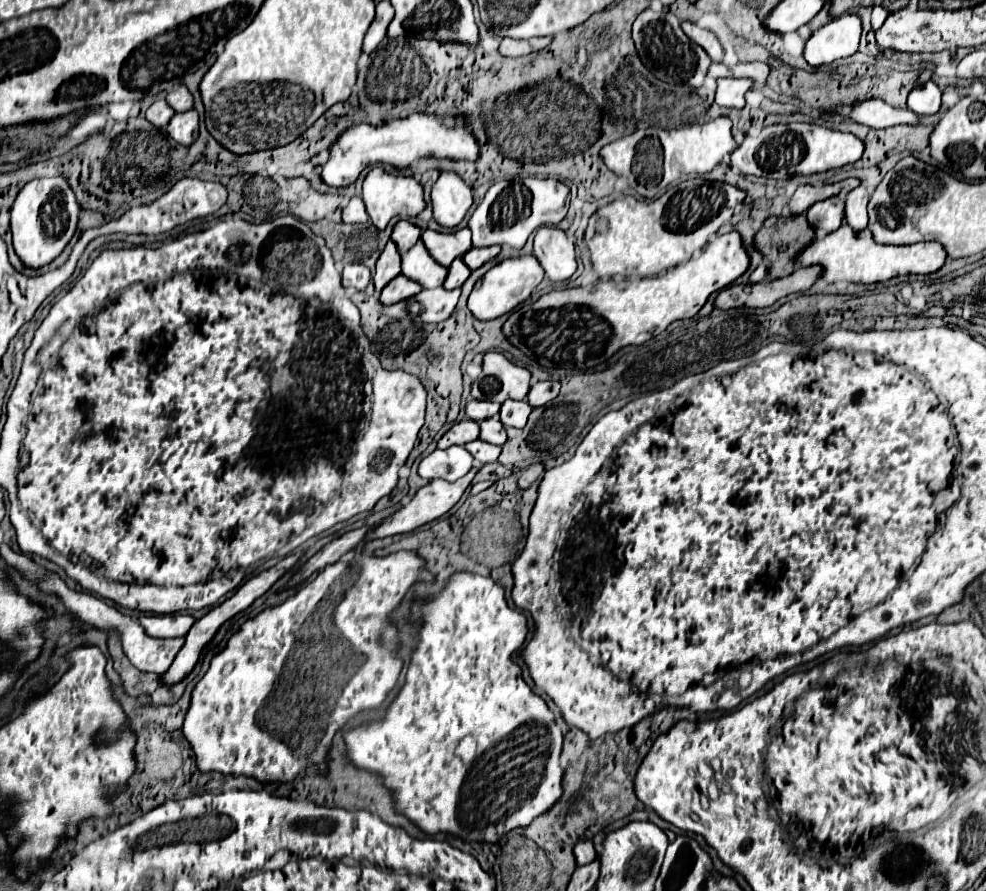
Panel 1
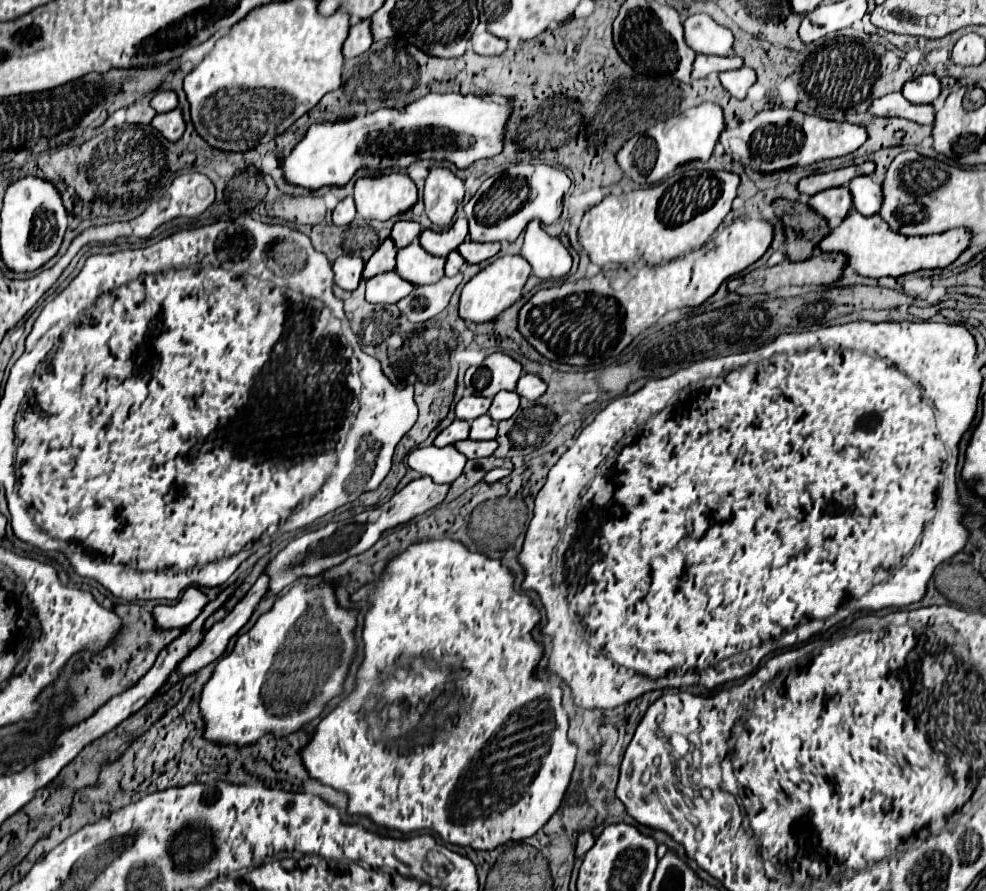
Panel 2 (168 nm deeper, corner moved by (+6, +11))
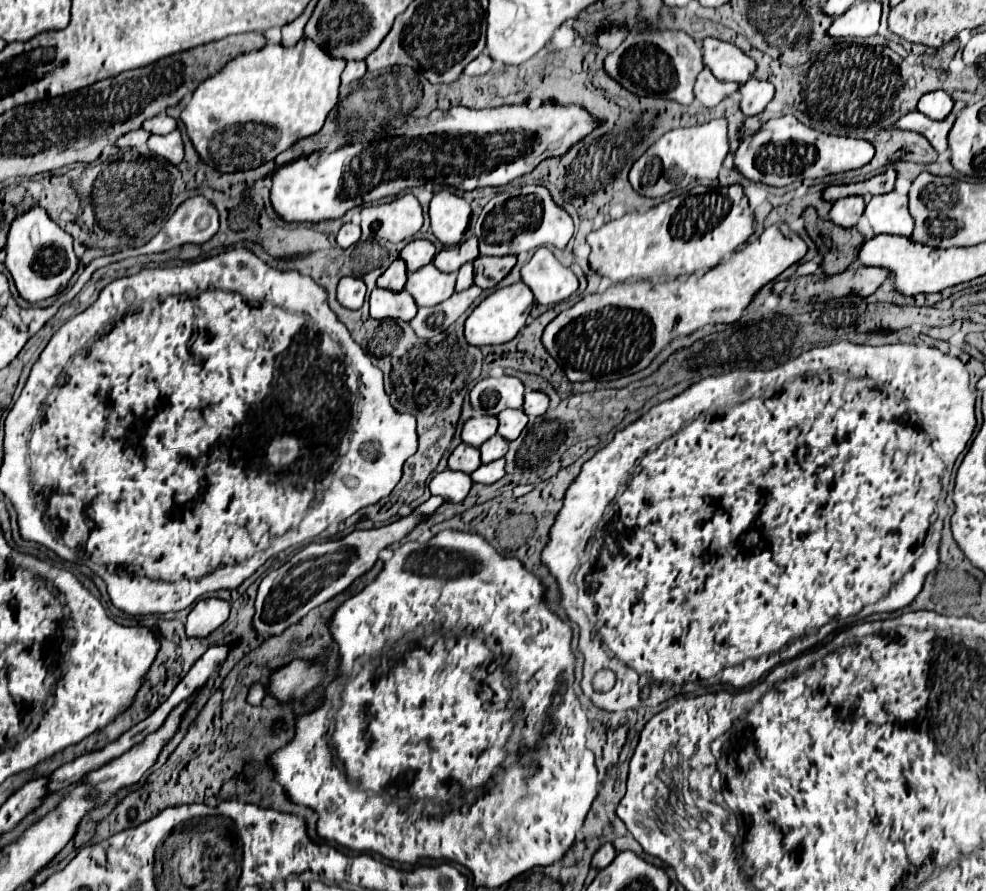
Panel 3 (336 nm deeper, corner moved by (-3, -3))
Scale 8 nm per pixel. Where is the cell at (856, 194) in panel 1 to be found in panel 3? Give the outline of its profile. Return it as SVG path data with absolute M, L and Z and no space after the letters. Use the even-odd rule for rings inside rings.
M946 160L946 162L934 162L934 164L916 164L916 162L896 162L896 172L898 172L898 182L896 182L896 188L890 192L890 194L882 194L882 196L874 196L868 206L866 206L866 212L864 216L868 218L870 226L874 228L876 234L898 234L898 236L912 236L912 230L914 230L914 218L910 216L908 212L908 190L914 182L914 178L922 172L930 172L930 174L936 174L936 176L958 176L956 170L952 168L952 164Z

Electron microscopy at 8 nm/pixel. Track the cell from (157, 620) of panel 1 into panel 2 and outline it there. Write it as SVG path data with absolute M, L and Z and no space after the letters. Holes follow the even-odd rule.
M189 588L177 604L161 604L151 610L153 620L155 620L155 628L161 628L161 630L185 628L187 624L191 624L199 616L201 608L207 602L209 600L203 592L199 592L197 588Z

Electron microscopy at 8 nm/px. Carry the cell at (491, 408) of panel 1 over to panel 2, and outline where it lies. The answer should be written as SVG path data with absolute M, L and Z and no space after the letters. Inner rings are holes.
M465 396L465 398L461 398L457 402L455 414L457 414L457 418L471 422L471 420L487 414L489 406L491 406L489 398L483 398L483 396Z

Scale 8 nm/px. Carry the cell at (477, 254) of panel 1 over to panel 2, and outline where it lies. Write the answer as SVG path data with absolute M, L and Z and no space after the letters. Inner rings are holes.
M465 240L457 250L469 264L479 264L499 252L499 242L473 242Z

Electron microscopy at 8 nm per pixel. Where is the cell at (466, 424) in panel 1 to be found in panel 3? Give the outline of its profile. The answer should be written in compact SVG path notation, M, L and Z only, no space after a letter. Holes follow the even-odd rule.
M460 444L448 458L448 470L458 470L464 474L472 474L480 466L480 454L478 448L470 448Z

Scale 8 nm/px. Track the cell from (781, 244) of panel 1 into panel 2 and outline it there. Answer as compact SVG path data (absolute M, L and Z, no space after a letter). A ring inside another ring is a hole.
M779 200L773 206L777 216L785 222L787 228L787 246L785 246L787 260L791 262L805 260L815 250L819 240L829 232L825 218L815 214L803 202Z

